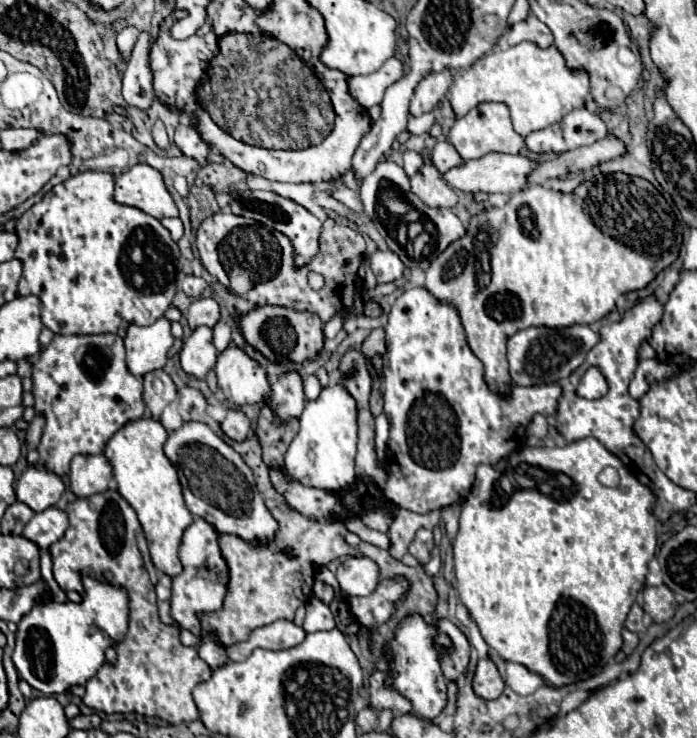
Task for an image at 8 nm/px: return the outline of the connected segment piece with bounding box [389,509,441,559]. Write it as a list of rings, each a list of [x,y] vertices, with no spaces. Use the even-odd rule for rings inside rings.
[[[395,509],[393,513],[393,523],[391,523],[391,555],[395,559],[401,559],[407,553],[409,543],[413,541],[417,529],[429,527],[433,529],[439,523],[439,511],[429,511],[429,513],[413,513],[407,509]]]

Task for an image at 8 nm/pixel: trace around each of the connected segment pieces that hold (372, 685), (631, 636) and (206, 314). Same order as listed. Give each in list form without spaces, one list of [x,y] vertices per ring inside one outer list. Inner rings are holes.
[[[375,671],[369,677],[369,705],[373,709],[393,709],[395,713],[411,713],[413,707],[409,699],[401,697],[395,689],[389,689],[385,685],[385,679],[389,677],[389,671]]]
[[[623,629],[623,647],[621,647],[621,653],[625,655],[631,655],[631,651],[637,647],[639,643],[639,637],[627,629]]]
[[[195,299],[187,313],[189,327],[195,329],[199,325],[213,327],[219,321],[219,305],[215,299]]]

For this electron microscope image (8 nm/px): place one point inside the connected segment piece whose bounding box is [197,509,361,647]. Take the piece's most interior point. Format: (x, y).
(265, 584)

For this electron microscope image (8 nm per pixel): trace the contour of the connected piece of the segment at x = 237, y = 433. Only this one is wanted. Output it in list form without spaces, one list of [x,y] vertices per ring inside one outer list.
[[[229,409],[227,417],[221,423],[221,429],[227,437],[231,437],[235,441],[243,441],[249,435],[249,419],[245,417],[243,411]]]

